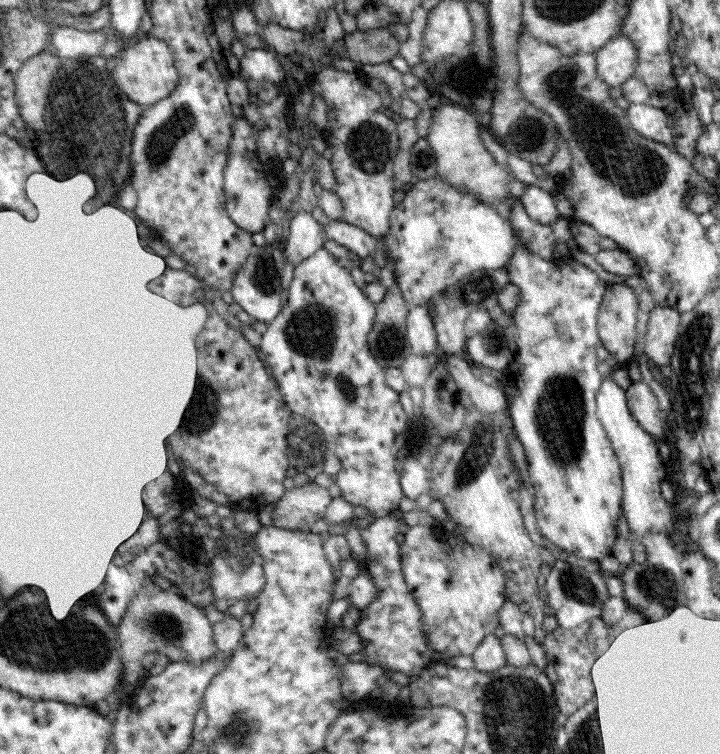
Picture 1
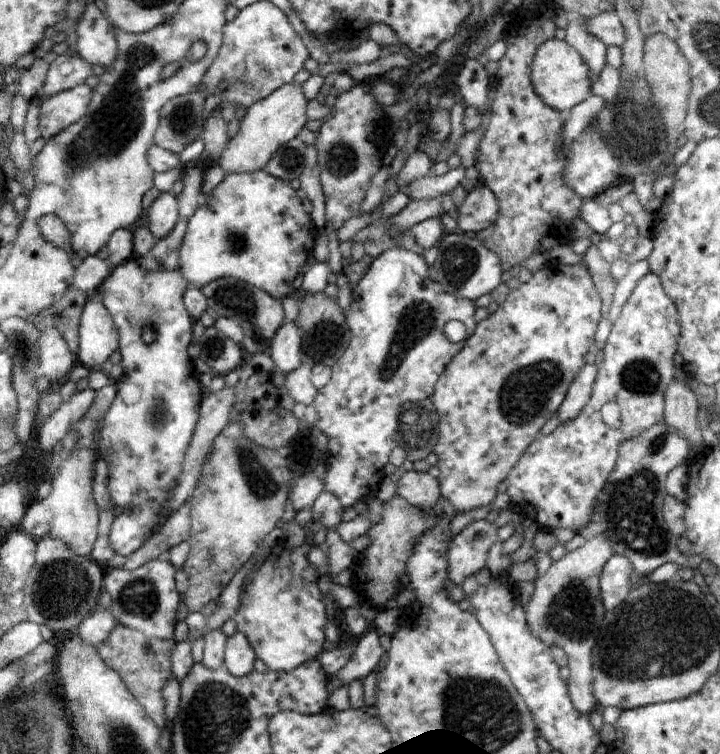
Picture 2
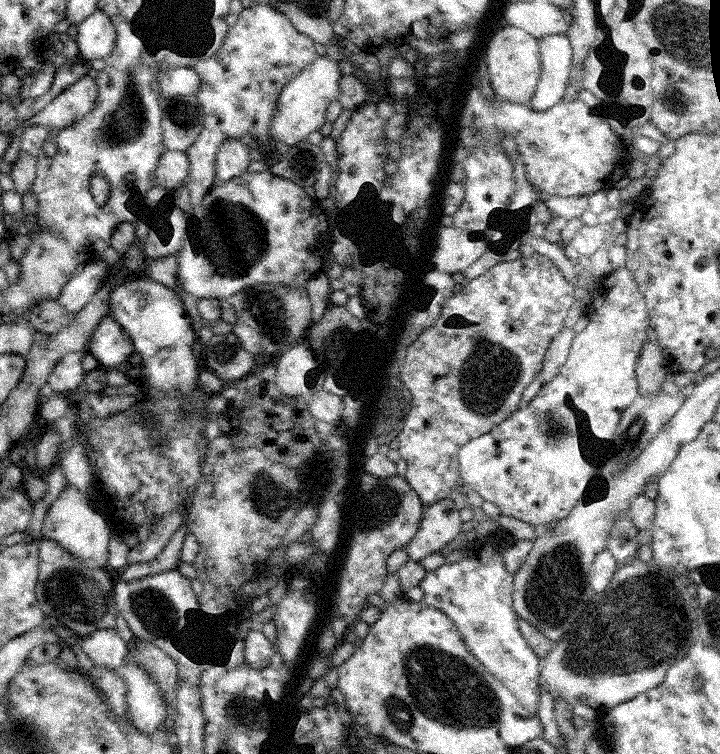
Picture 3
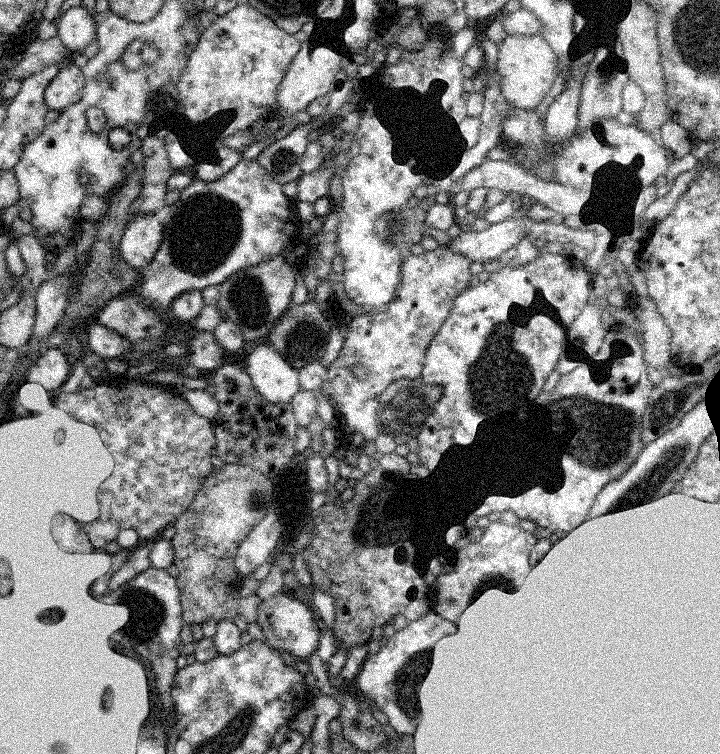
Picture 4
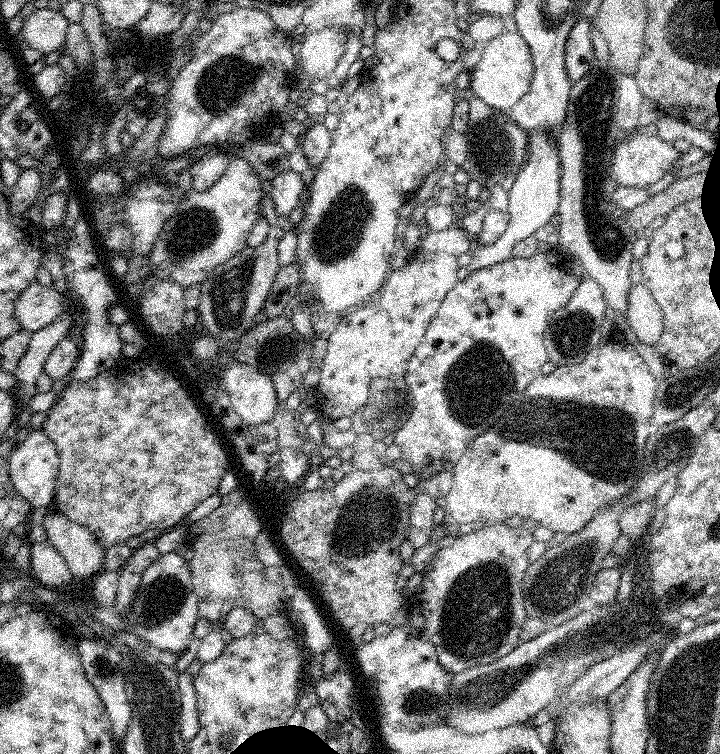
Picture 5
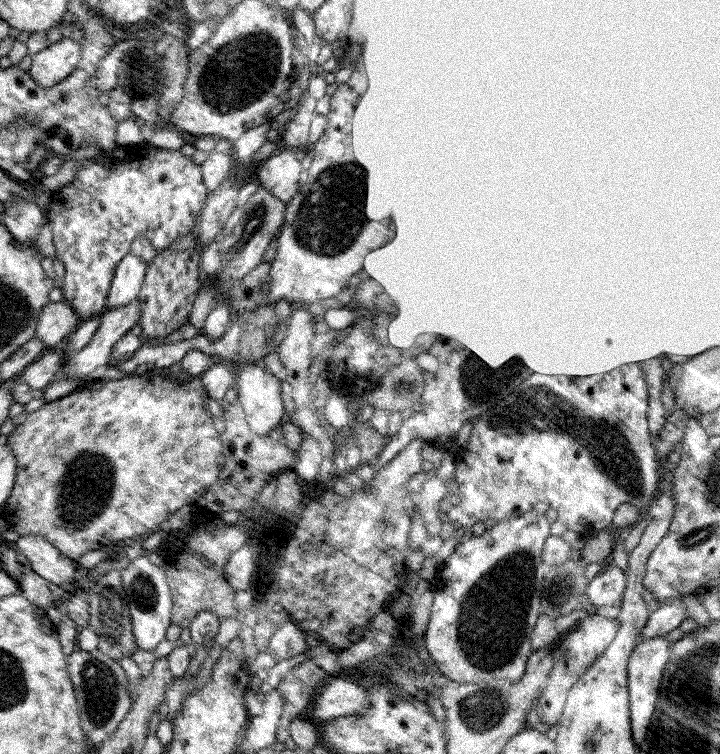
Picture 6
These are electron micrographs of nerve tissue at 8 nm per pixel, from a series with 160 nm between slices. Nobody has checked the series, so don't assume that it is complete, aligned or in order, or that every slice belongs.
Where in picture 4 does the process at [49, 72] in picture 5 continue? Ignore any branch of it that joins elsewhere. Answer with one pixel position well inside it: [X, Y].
[67, 88]

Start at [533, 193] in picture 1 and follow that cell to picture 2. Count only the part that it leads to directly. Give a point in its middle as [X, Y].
[163, 215]

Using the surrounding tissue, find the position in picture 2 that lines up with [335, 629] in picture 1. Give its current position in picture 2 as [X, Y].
[394, 629]

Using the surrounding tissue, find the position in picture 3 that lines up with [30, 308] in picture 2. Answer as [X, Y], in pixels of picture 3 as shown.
[42, 312]

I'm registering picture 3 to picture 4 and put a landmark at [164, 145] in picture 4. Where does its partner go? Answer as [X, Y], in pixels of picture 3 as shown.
[176, 149]

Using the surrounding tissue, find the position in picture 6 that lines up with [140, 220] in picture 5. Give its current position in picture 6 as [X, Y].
[158, 209]

